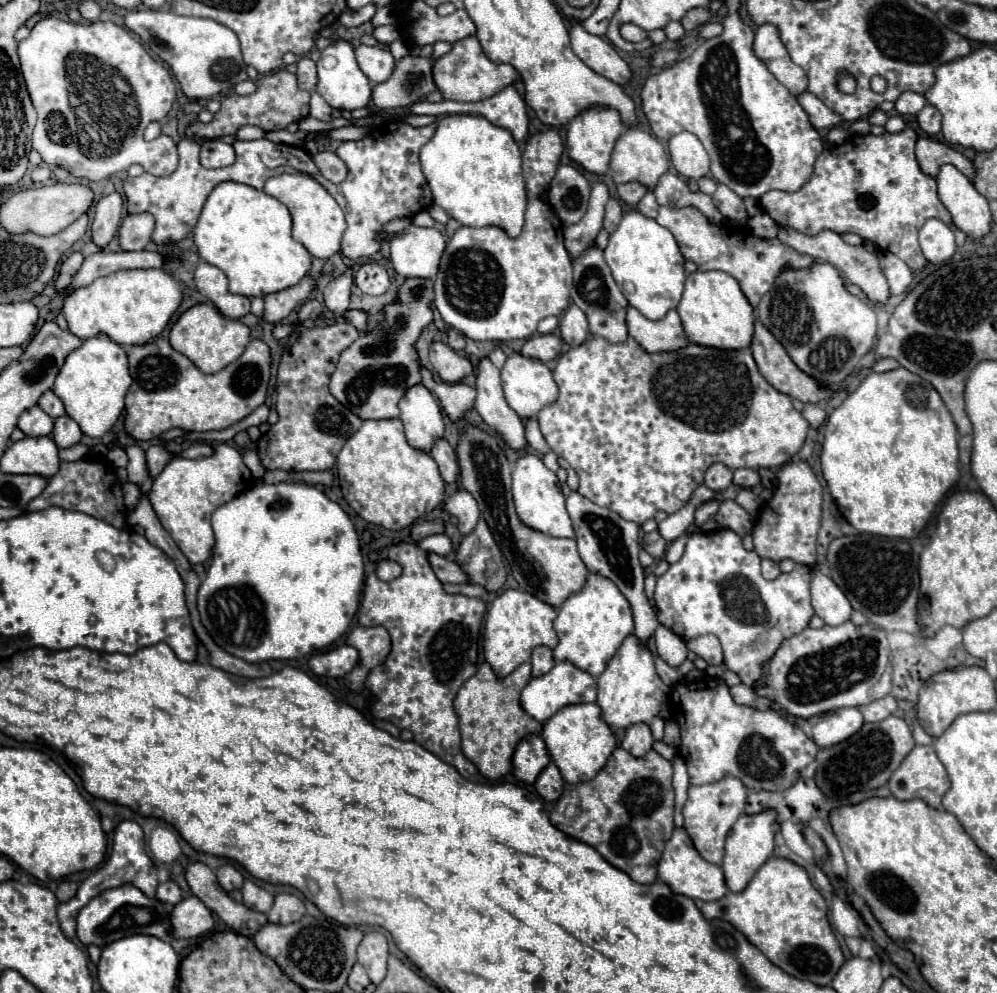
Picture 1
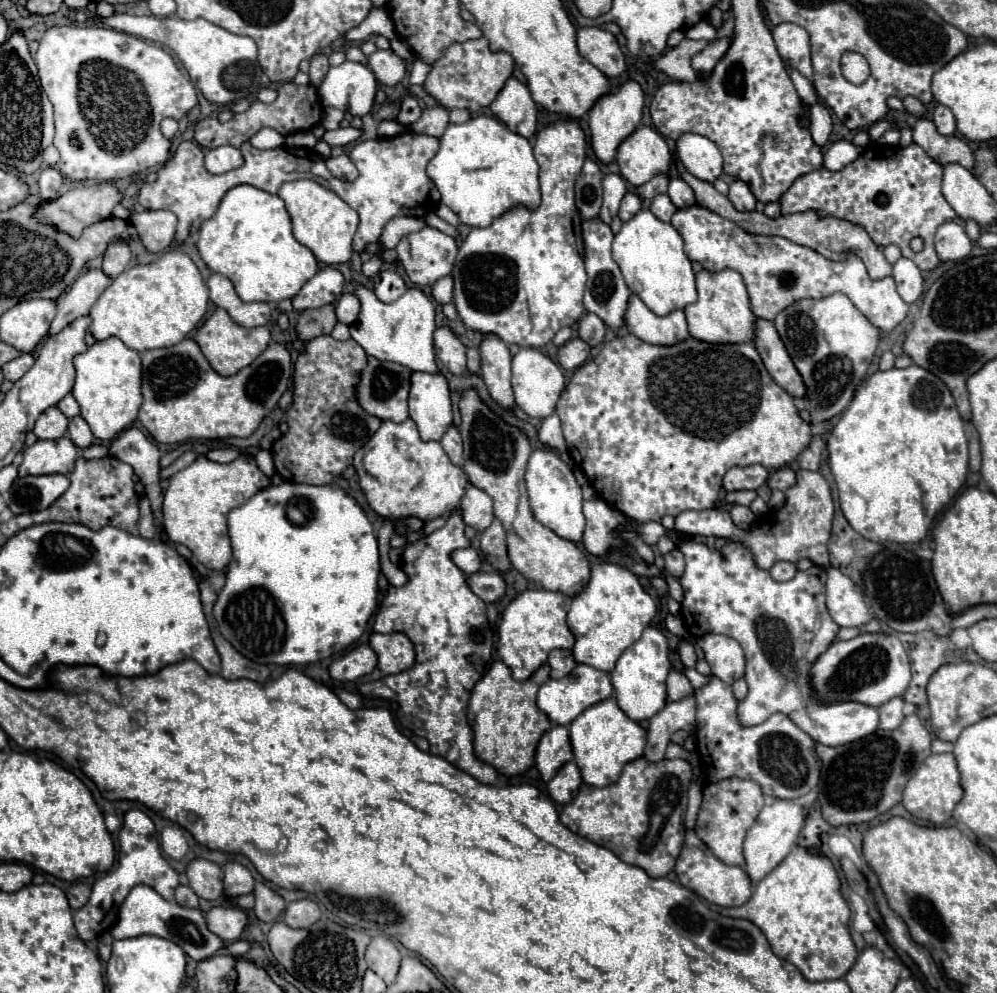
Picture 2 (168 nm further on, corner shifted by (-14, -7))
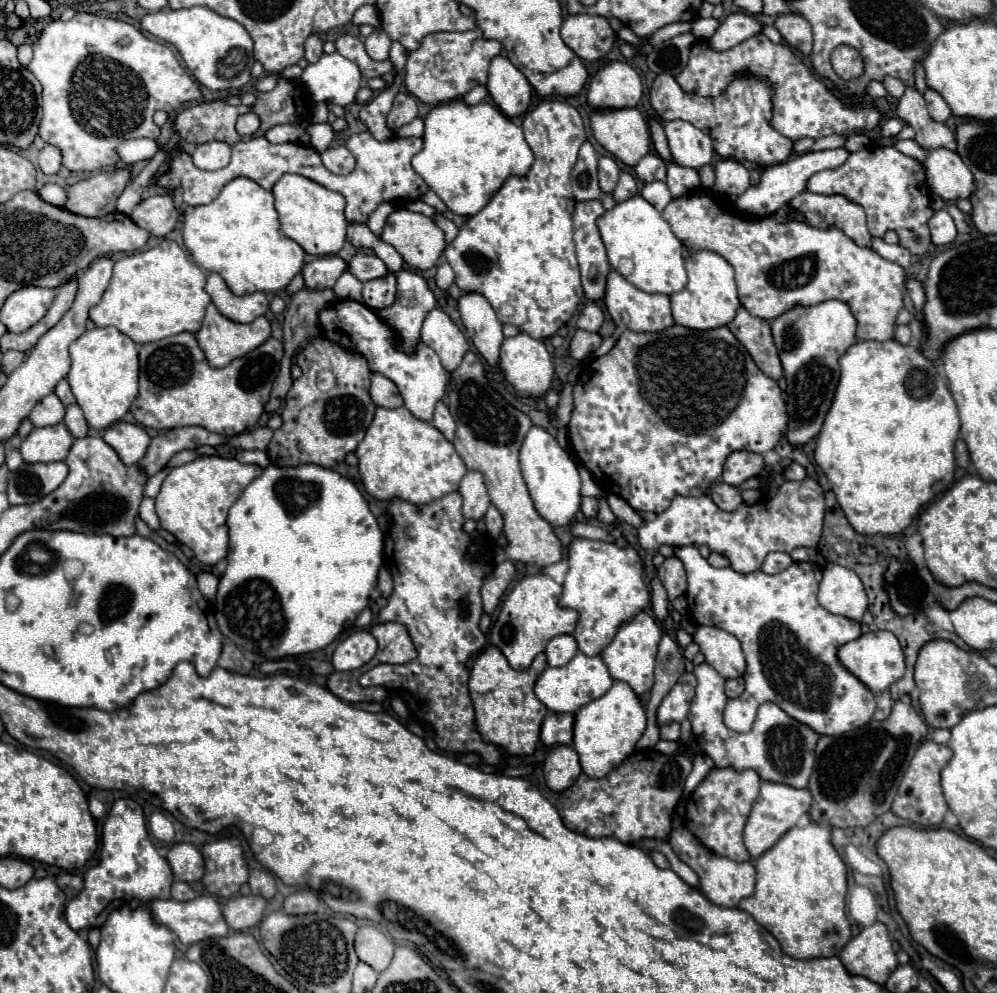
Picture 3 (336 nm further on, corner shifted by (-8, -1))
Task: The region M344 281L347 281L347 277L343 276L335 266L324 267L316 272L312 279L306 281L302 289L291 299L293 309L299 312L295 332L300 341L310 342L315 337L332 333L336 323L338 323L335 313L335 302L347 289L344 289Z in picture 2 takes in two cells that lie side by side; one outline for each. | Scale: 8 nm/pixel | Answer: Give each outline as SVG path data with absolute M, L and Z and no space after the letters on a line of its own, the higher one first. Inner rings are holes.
M335 266L320 269L291 299L293 309L302 312L305 309L317 309L327 304L335 304L347 289L344 289L344 281L347 281L347 277Z
M327 304L317 309L305 309L298 315L295 332L298 339L304 342L310 342L320 335L330 335L338 323L335 304Z

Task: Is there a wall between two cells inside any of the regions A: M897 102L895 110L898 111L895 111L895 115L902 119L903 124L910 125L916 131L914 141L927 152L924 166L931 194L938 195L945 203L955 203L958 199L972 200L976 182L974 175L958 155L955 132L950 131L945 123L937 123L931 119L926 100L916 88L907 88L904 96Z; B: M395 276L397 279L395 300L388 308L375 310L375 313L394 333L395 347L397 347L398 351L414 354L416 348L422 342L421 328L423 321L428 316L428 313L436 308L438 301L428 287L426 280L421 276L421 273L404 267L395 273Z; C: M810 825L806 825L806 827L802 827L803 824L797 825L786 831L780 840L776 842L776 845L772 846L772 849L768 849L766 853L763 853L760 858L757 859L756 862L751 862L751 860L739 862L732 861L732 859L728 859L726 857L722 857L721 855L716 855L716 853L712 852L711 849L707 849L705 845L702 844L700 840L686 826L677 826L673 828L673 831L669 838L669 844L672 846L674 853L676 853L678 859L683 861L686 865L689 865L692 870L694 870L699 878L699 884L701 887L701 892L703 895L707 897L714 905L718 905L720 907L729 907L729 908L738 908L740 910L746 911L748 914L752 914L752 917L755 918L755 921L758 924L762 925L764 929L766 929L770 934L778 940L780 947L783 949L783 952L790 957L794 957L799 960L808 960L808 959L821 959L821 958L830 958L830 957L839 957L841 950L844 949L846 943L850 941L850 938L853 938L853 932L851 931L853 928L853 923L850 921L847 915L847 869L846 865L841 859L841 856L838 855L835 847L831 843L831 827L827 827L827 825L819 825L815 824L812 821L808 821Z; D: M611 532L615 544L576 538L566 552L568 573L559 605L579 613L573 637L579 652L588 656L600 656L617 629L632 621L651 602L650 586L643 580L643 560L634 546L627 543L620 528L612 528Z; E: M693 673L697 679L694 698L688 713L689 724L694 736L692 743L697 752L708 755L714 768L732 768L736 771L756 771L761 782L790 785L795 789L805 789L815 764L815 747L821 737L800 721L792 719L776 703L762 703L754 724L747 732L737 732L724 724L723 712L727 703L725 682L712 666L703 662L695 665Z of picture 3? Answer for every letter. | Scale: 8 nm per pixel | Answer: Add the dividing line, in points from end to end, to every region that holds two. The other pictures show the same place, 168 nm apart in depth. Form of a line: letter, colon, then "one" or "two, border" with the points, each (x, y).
A: two, border (927, 152), (940, 147), (949, 148), (956, 152)
B: one
C: two, border (753, 862), (755, 870), (753, 891), (748, 896), (742, 898), (736, 905), (737, 907)
D: one
E: one

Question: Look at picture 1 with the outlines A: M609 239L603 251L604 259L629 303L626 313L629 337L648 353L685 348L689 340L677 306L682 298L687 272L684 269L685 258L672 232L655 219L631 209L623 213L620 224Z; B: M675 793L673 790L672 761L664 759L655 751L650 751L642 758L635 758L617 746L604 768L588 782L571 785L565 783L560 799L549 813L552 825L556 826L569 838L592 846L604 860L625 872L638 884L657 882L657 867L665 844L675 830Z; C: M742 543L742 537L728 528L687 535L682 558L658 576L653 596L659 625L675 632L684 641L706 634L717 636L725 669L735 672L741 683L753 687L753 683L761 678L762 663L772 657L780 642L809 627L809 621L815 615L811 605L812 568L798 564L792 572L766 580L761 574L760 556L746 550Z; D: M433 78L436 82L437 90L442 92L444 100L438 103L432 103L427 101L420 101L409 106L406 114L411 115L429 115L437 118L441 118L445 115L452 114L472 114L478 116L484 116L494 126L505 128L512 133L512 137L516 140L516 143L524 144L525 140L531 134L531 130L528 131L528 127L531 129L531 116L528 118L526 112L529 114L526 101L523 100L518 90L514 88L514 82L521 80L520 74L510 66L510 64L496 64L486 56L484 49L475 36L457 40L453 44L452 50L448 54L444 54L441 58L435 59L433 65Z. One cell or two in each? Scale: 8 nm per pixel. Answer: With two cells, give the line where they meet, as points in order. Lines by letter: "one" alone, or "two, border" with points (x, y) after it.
A: two, border (629, 306), (635, 307), (646, 317), (654, 320), (660, 319), (670, 309), (676, 309)
B: one
C: one
D: two, border (512, 85), (506, 85), (491, 96), (478, 101), (444, 100)

